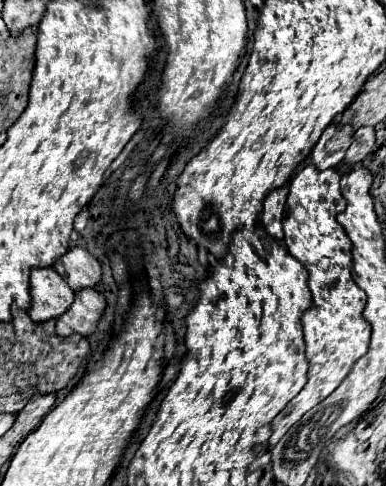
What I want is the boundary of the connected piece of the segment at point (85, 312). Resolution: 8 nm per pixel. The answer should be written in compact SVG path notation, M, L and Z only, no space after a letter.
M96 289L78 291L72 309L56 319L56 333L60 337L68 337L72 333L80 333L84 337L90 335L96 329L104 307L106 301Z

